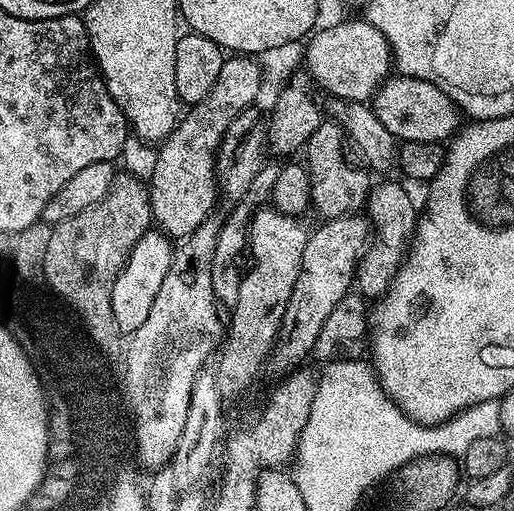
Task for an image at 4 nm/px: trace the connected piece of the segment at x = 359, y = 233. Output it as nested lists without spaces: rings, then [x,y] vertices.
[[[358,213],[329,218],[322,224],[324,226],[308,233],[305,252],[301,256],[301,272],[297,272],[297,284],[293,284],[289,304],[285,304],[279,337],[275,339],[273,363],[282,372],[302,367],[299,365],[306,358],[308,360],[326,317],[352,289],[355,266],[363,257],[373,234],[370,221]]]

